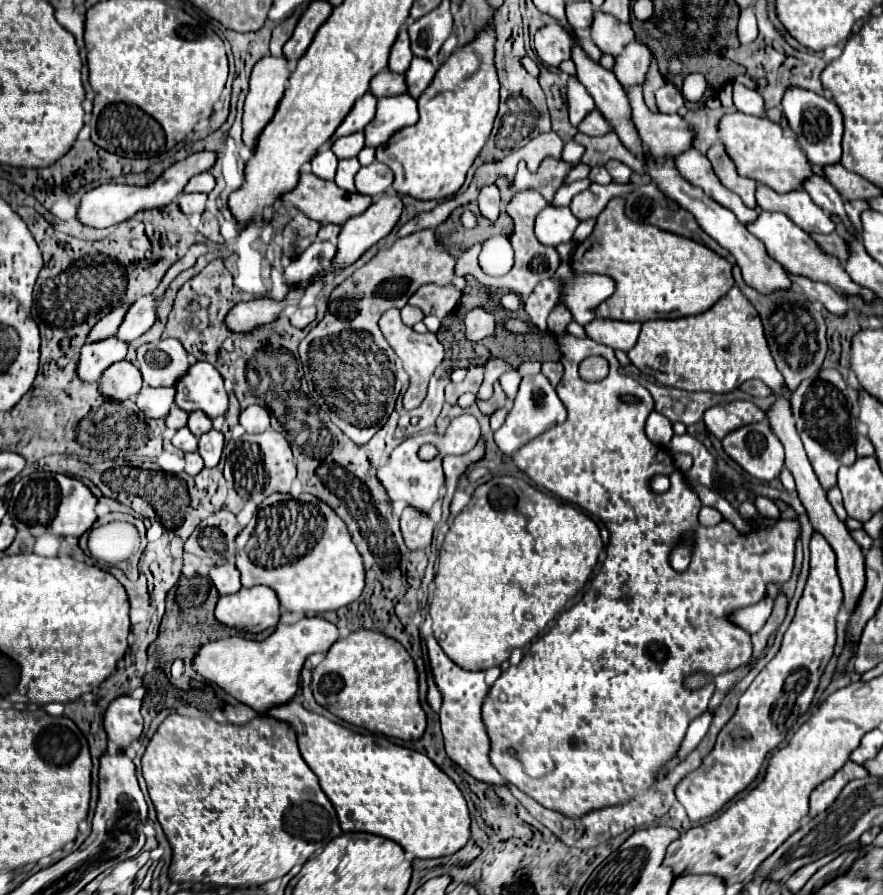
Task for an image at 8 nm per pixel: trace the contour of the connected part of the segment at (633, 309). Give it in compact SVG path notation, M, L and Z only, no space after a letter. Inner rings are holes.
M614 197L598 215L592 235L578 245L572 267L610 275L616 281L616 293L596 309L598 317L640 323L654 317L700 315L734 285L732 265L724 257L688 237L628 219L622 197Z

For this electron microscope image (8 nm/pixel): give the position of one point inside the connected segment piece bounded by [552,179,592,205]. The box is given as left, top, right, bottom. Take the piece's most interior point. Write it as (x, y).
(566, 192)

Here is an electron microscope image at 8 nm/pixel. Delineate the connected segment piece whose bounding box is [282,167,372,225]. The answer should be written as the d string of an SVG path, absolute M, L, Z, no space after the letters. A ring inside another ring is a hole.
M308 167L302 169L298 187L294 191L286 193L282 199L294 203L294 207L300 209L302 213L306 213L310 219L316 219L320 223L324 223L324 221L338 223L338 225L344 225L344 221L348 221L354 215L364 213L372 205L372 197L364 197L362 193L348 193L348 191L340 189L334 181L324 181L324 179L316 177Z

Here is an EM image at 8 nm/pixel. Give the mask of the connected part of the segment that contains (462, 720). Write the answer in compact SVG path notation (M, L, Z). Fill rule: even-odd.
M430 629L424 633L424 637L426 637L426 647L428 647L430 669L432 669L436 687L442 693L440 725L442 725L446 755L476 781L484 781L488 785L506 785L506 781L490 765L490 759L488 759L490 739L488 739L488 733L486 733L486 727L482 723L482 715L480 715L482 701L488 693L488 685L484 683L484 671L466 671L466 669L458 667L454 661L450 661L444 655L444 651L440 649L440 645L436 643Z

